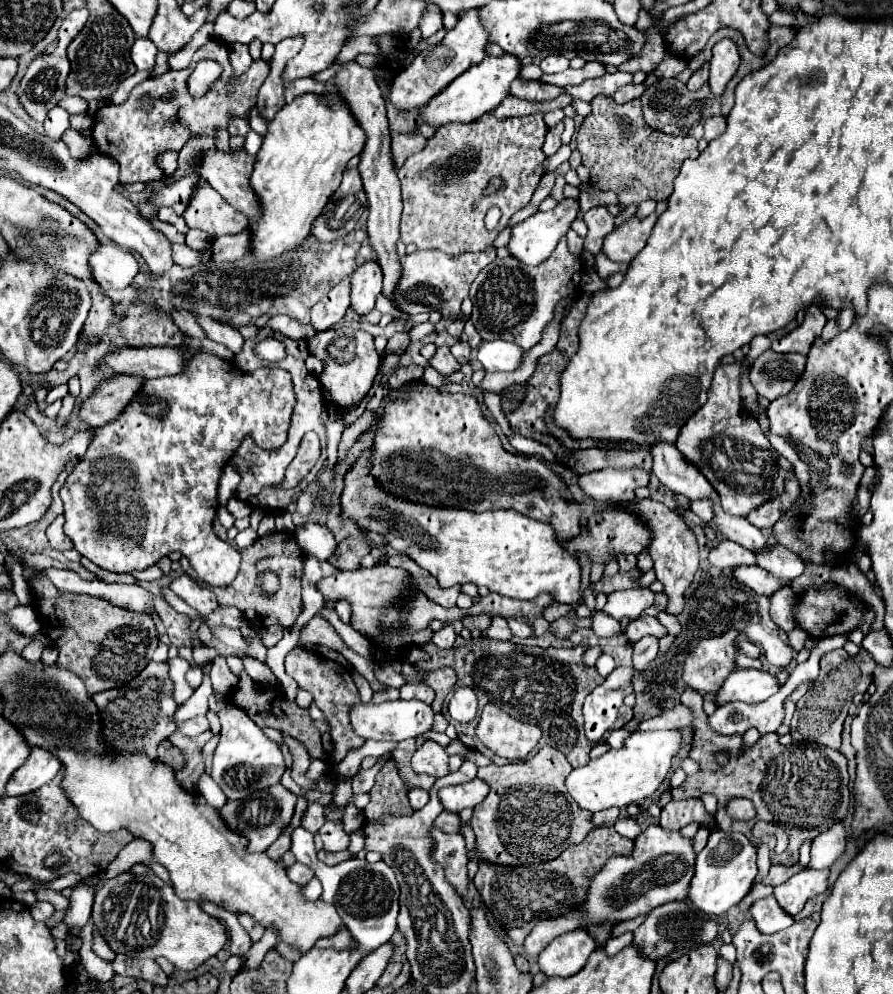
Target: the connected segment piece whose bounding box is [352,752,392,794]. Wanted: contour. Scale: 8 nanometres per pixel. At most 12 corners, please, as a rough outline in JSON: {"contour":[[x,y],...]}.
{"contour":[[391,752],[381,756],[368,770],[352,777],[354,794],[369,792],[381,767],[391,759]]}

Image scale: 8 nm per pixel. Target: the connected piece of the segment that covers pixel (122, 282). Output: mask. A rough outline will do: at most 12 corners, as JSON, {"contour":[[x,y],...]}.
{"contour":[[101,245],[91,271],[101,289],[125,289],[139,271],[119,245]]}

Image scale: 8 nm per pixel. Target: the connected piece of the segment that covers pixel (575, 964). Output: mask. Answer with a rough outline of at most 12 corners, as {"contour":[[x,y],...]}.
{"contour":[[583,929],[563,933],[541,951],[549,977],[585,967],[597,941]]}

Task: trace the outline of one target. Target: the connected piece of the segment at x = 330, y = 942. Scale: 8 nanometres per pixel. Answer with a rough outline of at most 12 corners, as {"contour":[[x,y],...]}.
{"contour":[[346,928],[332,937],[319,939],[315,947],[353,949],[351,934]]}

